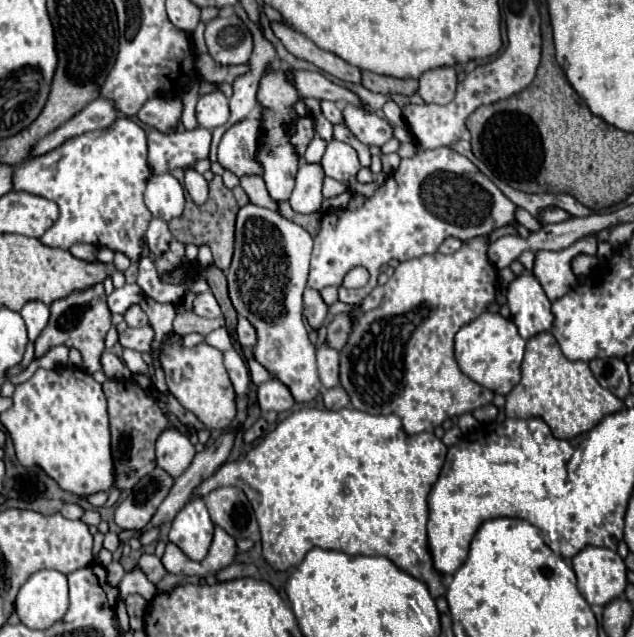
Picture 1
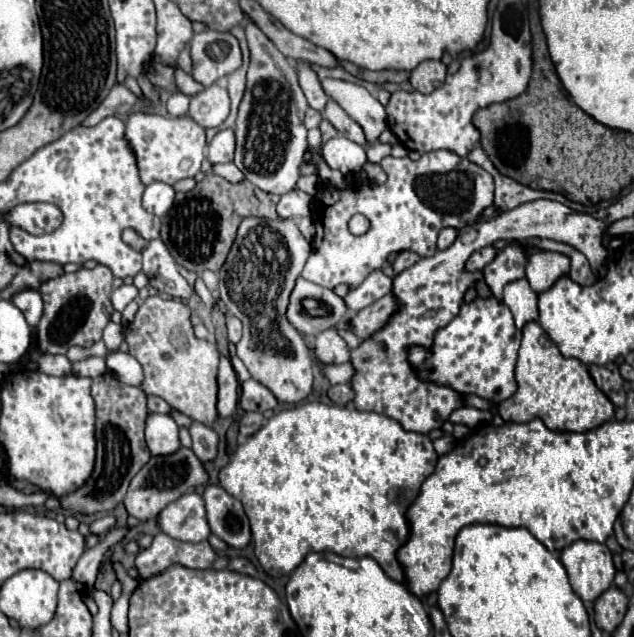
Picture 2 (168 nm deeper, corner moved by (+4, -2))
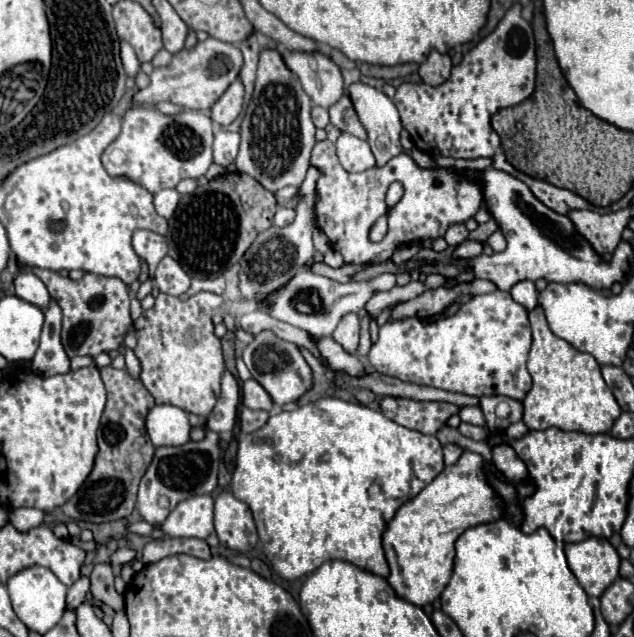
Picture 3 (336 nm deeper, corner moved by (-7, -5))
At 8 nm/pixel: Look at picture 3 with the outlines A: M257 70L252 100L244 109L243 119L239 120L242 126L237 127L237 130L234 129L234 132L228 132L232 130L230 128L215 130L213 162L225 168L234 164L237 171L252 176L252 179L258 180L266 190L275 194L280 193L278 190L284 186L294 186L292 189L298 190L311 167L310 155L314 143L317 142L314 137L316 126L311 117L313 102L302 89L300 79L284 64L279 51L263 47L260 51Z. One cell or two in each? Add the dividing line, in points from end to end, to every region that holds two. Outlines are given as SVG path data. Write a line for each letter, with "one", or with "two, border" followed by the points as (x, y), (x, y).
A: two, border (237, 129), (240, 140), (234, 163)

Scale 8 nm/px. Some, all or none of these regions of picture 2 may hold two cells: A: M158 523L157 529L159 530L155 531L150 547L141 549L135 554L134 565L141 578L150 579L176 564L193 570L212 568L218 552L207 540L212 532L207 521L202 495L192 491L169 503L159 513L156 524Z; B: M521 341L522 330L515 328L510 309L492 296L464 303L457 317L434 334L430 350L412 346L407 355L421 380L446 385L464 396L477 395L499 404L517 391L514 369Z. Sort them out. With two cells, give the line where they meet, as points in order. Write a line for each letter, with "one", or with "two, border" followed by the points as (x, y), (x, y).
A: two, border (158, 530), (185, 542), (206, 540)
B: one

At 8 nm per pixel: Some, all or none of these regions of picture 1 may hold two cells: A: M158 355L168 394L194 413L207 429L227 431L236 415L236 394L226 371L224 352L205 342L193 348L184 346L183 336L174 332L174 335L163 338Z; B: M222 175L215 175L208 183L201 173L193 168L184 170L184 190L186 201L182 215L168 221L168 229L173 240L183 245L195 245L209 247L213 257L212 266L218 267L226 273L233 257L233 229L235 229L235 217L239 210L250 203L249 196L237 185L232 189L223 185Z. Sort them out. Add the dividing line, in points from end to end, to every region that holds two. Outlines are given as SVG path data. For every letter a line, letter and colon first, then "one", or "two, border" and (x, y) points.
A: one
B: two, border (208, 183), (207, 197), (201, 204), (197, 204), (186, 194)

